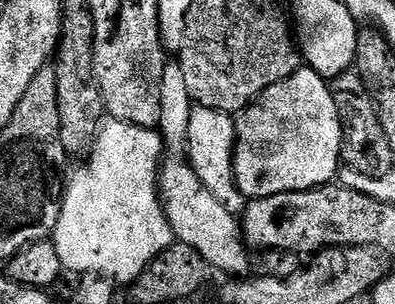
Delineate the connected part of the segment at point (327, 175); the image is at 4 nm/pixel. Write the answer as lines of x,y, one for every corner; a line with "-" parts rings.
301,68
293,76
282,78
277,84
265,88
265,92
260,94
246,110
238,115
233,173
236,187
243,194
243,197
247,200
268,198
274,194
288,194
294,190
314,190
317,186
326,186
336,181
335,173
338,172
339,166
341,167
341,159
344,157
345,118
335,118
335,103
331,102
331,82
322,74
317,73
316,70

